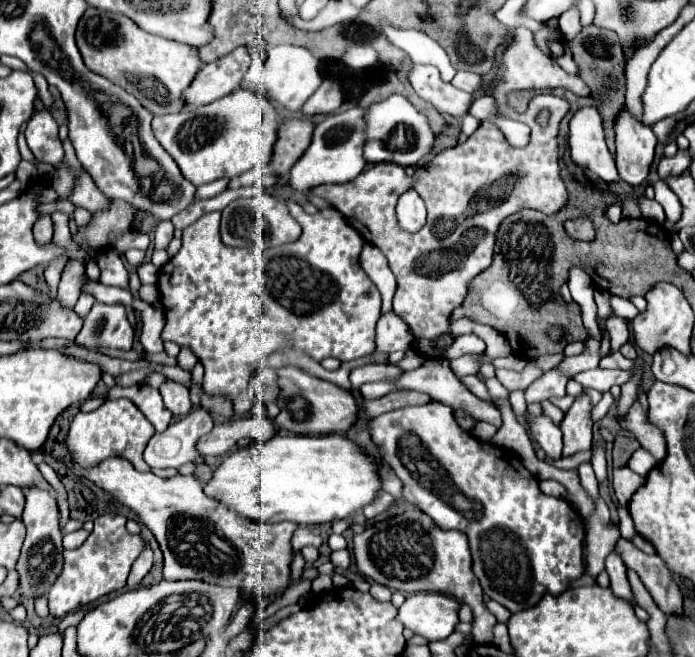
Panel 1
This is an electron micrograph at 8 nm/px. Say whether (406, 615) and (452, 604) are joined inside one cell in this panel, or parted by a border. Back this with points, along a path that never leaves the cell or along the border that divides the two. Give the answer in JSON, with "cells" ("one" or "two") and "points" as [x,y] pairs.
{"cells":"one","points":[[433,601]]}

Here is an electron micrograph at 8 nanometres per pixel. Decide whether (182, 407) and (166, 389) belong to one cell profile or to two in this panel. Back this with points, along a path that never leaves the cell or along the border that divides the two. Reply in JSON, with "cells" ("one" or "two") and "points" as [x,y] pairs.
{"cells":"one","points":[[185,402]]}

